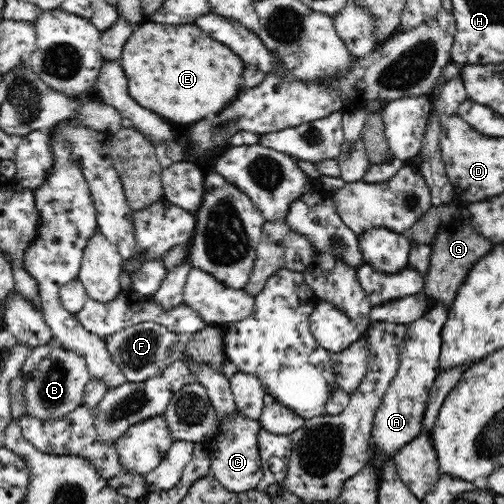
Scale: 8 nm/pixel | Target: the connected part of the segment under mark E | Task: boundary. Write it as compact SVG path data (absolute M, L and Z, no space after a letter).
M146 21L136 26L130 38L124 44L120 56L120 65L128 77L128 93L140 106L158 112L164 118L174 122L198 122L208 114L222 112L240 92L240 80L244 66L247 66L230 47L204 33L200 27L190 23L187 25L172 26Z

